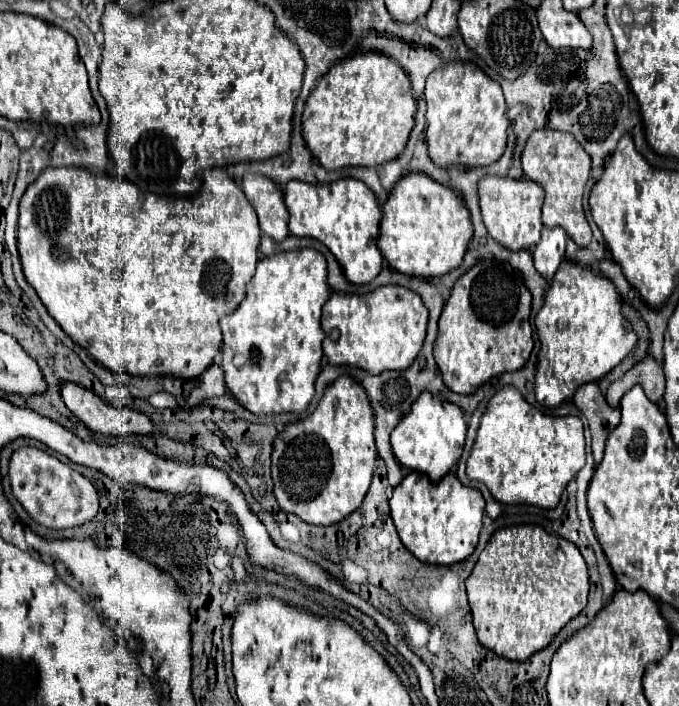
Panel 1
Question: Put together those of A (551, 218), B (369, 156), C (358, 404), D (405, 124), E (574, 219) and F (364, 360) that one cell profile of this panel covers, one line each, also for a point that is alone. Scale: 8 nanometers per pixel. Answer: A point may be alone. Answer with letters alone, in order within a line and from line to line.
A E
B D
C
F

